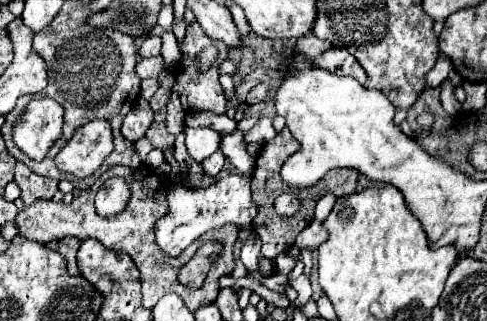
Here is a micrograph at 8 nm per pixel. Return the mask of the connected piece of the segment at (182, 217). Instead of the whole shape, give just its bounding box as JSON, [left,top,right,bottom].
[156,175,258,257]

